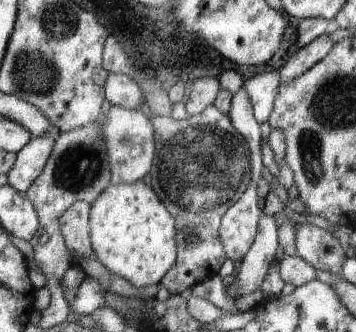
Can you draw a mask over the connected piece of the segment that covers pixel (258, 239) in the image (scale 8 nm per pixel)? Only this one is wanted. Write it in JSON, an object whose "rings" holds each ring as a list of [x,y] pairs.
{"rings":[[[263,215],[259,219],[257,228],[258,231],[250,249],[241,259],[240,271],[238,271],[233,284],[230,285],[235,290],[232,297],[234,299],[252,293],[261,287],[270,272],[270,265],[276,261],[279,228],[276,226],[274,216]]]}

